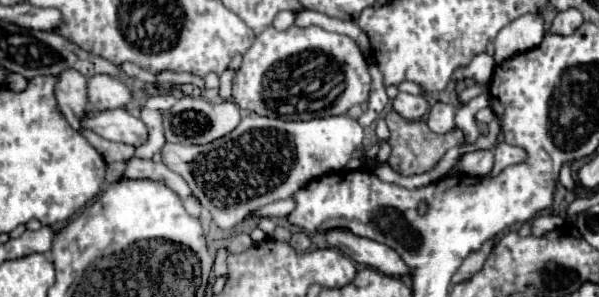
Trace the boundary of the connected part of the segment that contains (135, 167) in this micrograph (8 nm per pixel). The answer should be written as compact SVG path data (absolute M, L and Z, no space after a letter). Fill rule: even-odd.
M129 158L125 166L125 178L149 178L149 180L159 180L167 184L171 190L175 190L181 198L187 198L191 194L191 188L187 182L169 170L165 164L157 164L153 160L141 160L141 158Z

